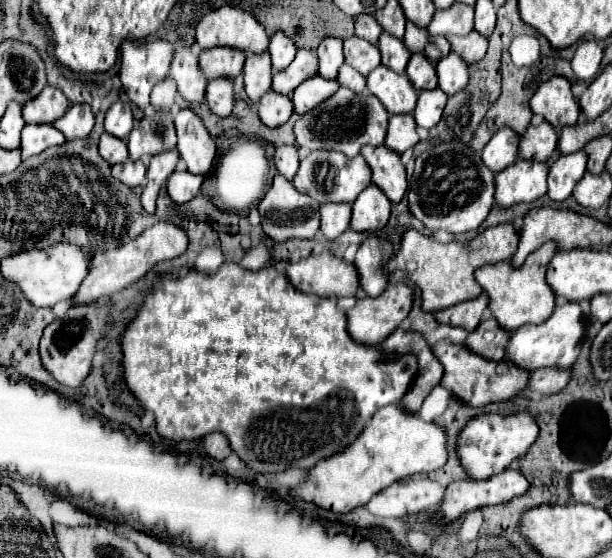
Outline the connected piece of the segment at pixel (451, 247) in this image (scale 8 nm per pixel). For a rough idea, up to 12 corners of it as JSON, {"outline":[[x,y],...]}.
{"outline":[[406,231],[386,271],[406,271],[422,309],[482,295],[470,247]]}

